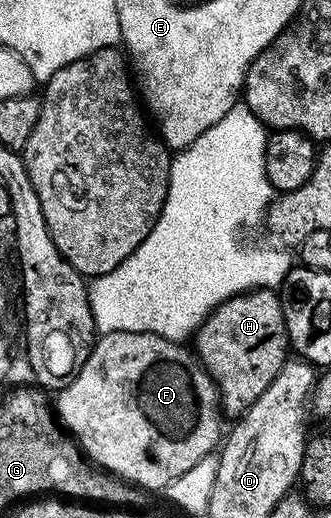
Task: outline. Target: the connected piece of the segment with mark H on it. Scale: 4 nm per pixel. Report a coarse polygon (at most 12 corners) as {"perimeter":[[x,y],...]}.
{"perimeter":[[280,293],[230,296],[194,333],[242,417],[289,359]]}

